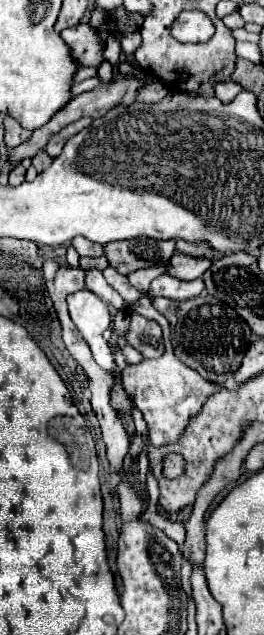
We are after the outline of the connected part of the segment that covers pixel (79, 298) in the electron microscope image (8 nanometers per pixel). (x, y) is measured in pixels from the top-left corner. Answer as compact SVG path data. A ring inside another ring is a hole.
M80 289L68 297L68 311L70 311L74 325L78 327L78 331L82 333L82 337L90 345L94 361L102 369L110 371L112 369L112 365L110 365L112 351L102 337L102 333L110 325L108 305L100 297L96 297L92 291Z

